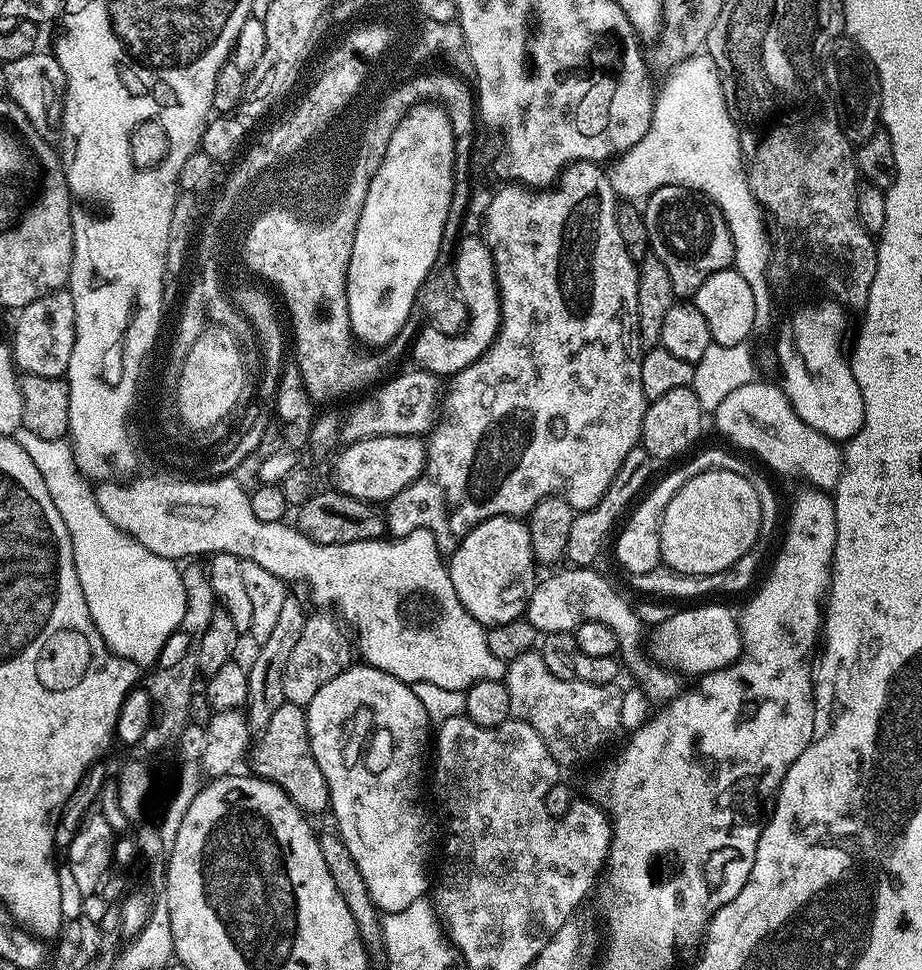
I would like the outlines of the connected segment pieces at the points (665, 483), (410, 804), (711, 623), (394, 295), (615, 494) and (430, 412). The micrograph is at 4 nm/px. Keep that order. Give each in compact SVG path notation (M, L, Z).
M700 452L689 464L684 464L681 468L676 468L673 472L666 473L660 481L657 479L655 483L643 493L639 503L627 513L626 519L623 521L623 524L625 523L624 529L622 529L622 524L622 527L614 536L614 544L616 540L616 560L628 571L627 575L629 577L641 576L650 570L661 567L660 520L664 516L664 511L670 502L670 498L674 498L674 494L678 494L678 490L682 490L682 486L686 482L690 482L690 478L707 472L709 468L719 468L728 463L728 456L724 452Z
M359 666L360 668L345 667L344 671L338 673L318 694L314 694L312 701L306 706L308 718L308 741L314 754L314 762L318 762L318 770L322 770L324 781L328 787L328 803L331 815L336 815L335 831L344 839L346 850L350 850L350 858L358 866L358 871L362 873L362 882L366 882L366 890L370 890L370 898L376 904L381 913L387 914L406 910L413 902L421 899L430 888L430 872L428 876L428 824L424 821L424 812L420 809L420 779L425 779L426 764L424 768L424 747L429 747L430 732L428 727L430 721L426 710L422 710L422 702L414 698L412 685L405 684L404 681L394 678L389 672L383 672L377 668Z
M704 602L701 608L681 607L674 616L662 625L664 644L676 655L676 664L699 678L719 668L729 668L742 656L742 641L737 617L720 604Z
M422 104L408 111L400 120L400 125L394 130L390 137L389 145L386 146L386 154L382 162L374 168L372 178L369 182L369 192L366 194L365 205L362 206L361 218L358 220L357 232L354 234L353 253L350 254L347 280L345 282L345 294L348 299L349 326L351 335L356 340L360 339L364 344L382 344L388 346L399 334L405 325L409 323L412 308L417 307L417 296L420 293L425 278L437 267L440 255L438 246L442 242L444 223L448 217L448 211L452 205L452 167L456 165L456 135L452 132L452 125L448 123L447 113L432 104Z
M638 446L634 450L630 450L630 454L626 454L622 466L618 472L614 474L614 478L610 482L606 494L602 494L600 501L598 501L593 508L586 508L576 512L574 522L570 526L566 550L564 551L569 565L578 568L587 568L597 563L595 560L599 558L600 551L604 548L604 543L606 543L607 540L609 543L618 521L625 515L629 505L645 491L646 485L653 479L652 467L654 467L652 455L650 455L644 447Z
M415 370L404 372L388 380L377 392L369 391L365 400L360 400L342 420L339 439L344 444L362 442L379 436L419 436L431 433L442 412L441 377L432 372Z

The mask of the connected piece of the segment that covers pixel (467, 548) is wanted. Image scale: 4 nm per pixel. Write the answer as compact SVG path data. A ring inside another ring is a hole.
M495 516L459 537L457 544L447 566L462 606L485 626L521 619L538 583L538 565L532 556L527 523L514 516Z

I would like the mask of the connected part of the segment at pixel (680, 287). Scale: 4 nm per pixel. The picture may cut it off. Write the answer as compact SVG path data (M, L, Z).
M673 184L662 186L648 197L642 211L651 255L657 256L662 266L666 266L676 297L695 297L706 278L731 265L734 246L724 219L715 204L691 188Z

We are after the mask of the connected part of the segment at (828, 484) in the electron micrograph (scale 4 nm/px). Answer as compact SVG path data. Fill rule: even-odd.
M753 382L733 390L714 411L716 428L744 452L753 452L762 463L784 476L797 476L816 490L835 489L844 472L842 448L837 441L804 424L792 409L783 387Z

